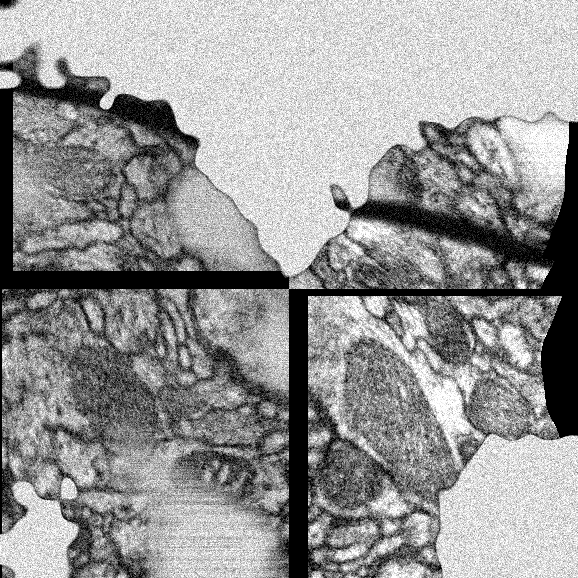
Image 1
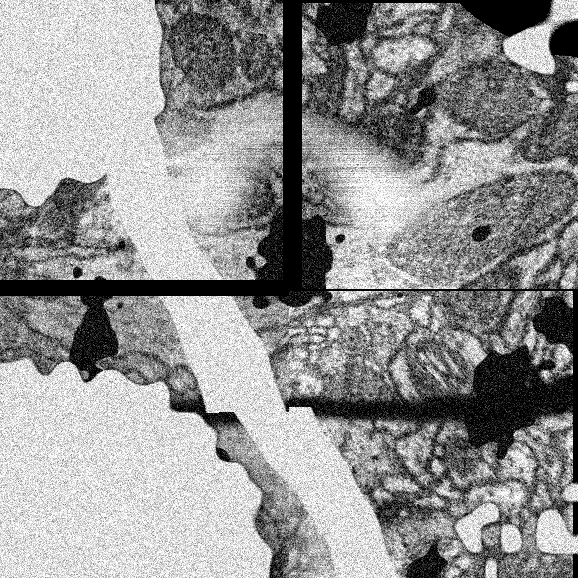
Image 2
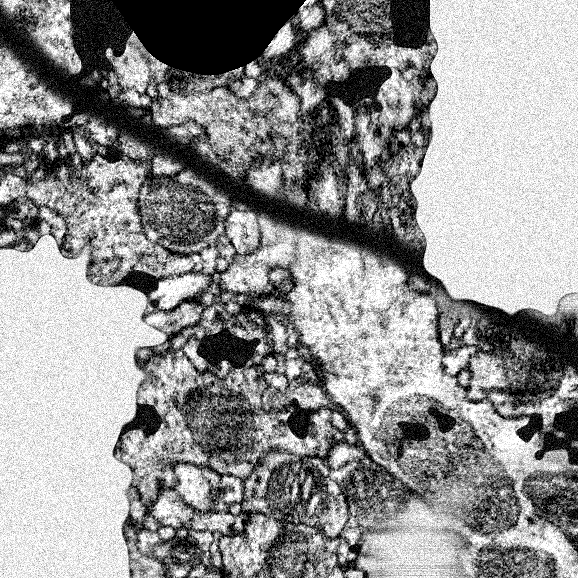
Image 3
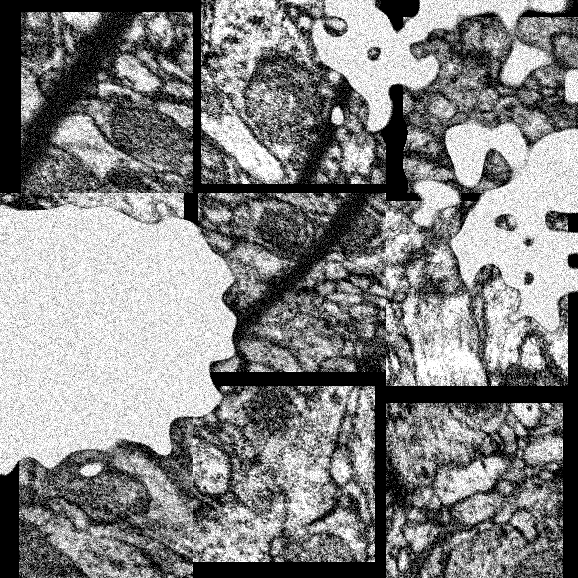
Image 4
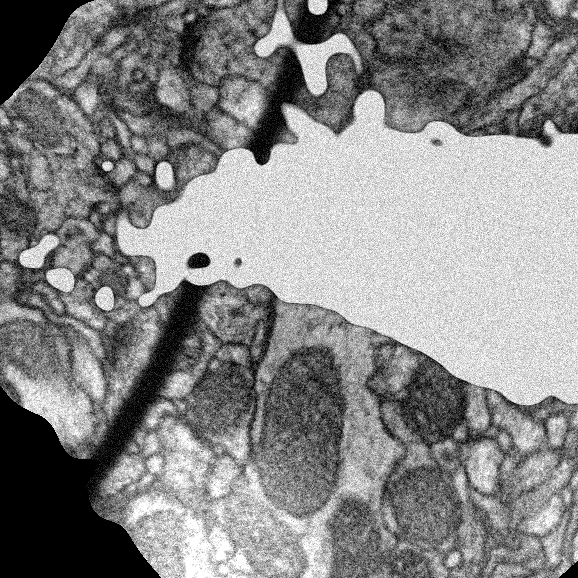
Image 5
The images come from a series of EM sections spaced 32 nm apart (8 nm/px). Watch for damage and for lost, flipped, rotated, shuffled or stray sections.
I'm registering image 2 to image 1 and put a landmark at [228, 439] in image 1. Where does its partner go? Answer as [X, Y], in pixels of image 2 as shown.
[400, 332]

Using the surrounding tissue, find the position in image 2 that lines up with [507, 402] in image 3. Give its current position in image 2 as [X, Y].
[416, 171]

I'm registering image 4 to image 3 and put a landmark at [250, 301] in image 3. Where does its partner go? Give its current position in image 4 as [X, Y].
[16, 199]

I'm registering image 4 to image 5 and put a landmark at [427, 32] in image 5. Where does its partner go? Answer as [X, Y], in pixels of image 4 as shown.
[398, 269]

